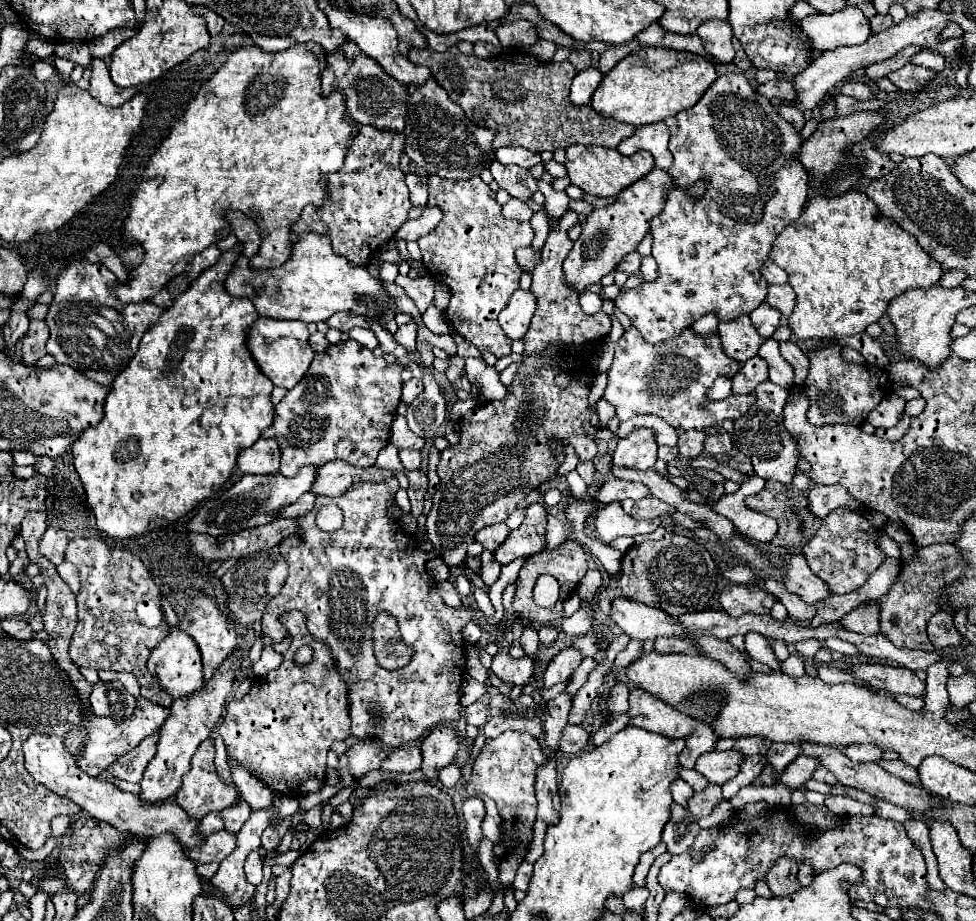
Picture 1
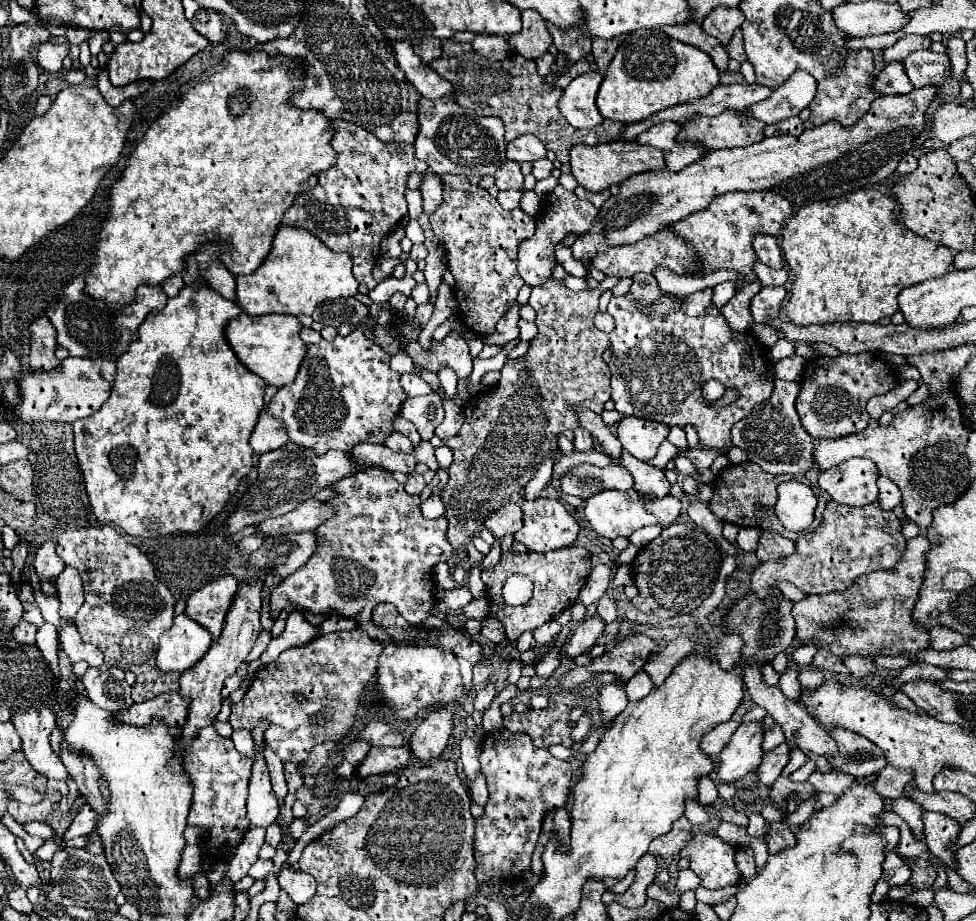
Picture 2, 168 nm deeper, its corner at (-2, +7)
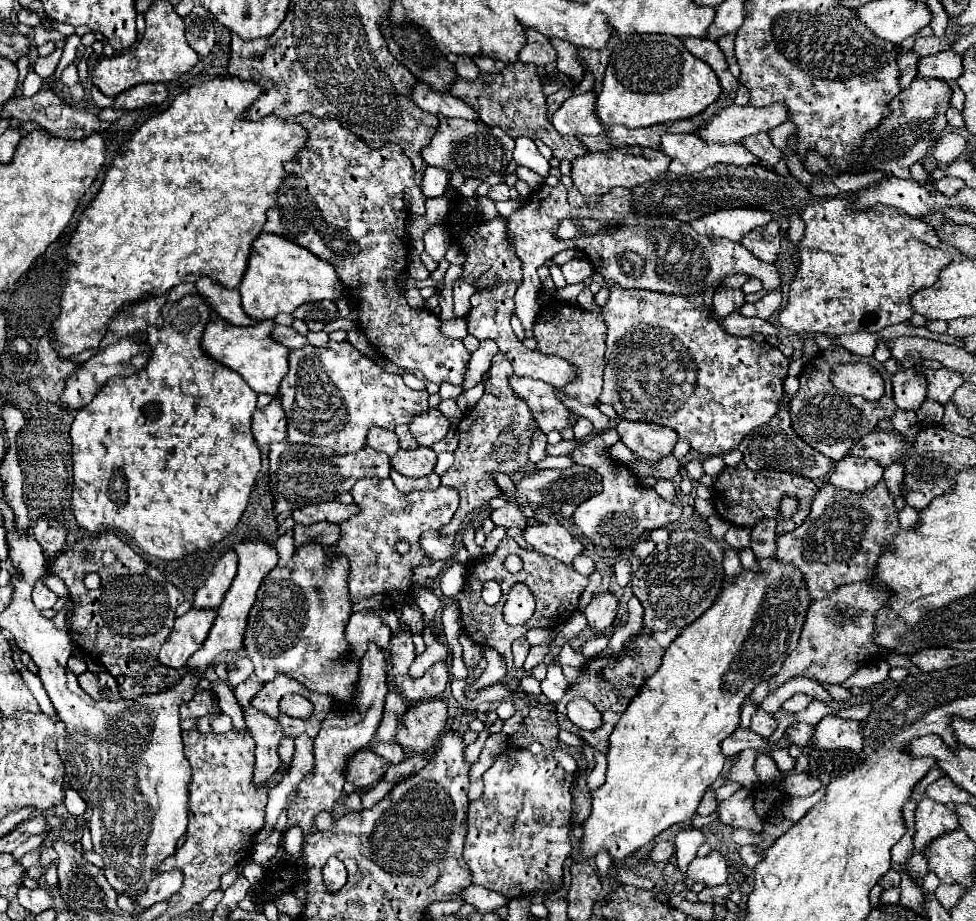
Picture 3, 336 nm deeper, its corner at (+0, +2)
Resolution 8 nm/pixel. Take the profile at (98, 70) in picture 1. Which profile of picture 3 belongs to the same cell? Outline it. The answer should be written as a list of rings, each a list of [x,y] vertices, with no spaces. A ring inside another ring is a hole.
[[[141,83],[127,91],[123,91],[119,97],[115,97],[113,109],[139,109],[153,103],[163,103],[167,99],[167,85],[165,83]]]

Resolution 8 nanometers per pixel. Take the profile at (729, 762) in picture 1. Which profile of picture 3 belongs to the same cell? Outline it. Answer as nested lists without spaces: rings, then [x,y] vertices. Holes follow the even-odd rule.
[[[757,709],[757,713],[755,713],[753,719],[751,719],[749,729],[751,729],[753,733],[757,733],[761,739],[769,739],[769,737],[773,735],[773,731],[777,729],[777,721],[773,719],[771,713],[765,713],[765,711]]]

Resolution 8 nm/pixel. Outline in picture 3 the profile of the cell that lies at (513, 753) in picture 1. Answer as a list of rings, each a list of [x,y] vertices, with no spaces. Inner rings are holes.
[[[509,745],[485,775],[485,791],[479,801],[469,803],[467,811],[467,839],[463,859],[471,869],[473,883],[497,891],[507,899],[521,897],[533,891],[551,893],[559,889],[563,877],[563,863],[571,853],[569,825],[571,825],[571,785],[573,777],[565,777],[565,769],[555,761],[551,749],[533,755],[529,749]]]

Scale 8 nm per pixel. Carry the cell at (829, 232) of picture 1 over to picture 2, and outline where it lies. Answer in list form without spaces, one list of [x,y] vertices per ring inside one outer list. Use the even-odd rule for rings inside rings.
[[[855,190],[851,194],[845,194],[841,198],[829,198],[825,202],[813,202],[807,204],[803,208],[797,210],[795,216],[791,216],[785,222],[785,228],[781,230],[781,250],[783,250],[783,258],[789,266],[789,272],[793,276],[793,286],[791,286],[791,296],[789,302],[785,306],[785,314],[791,322],[795,322],[797,326],[805,326],[805,324],[831,324],[831,322],[879,322],[885,316],[893,316],[899,306],[897,306],[897,296],[903,288],[913,286],[917,282],[925,282],[929,278],[939,278],[943,274],[947,274],[951,270],[953,264],[953,252],[947,246],[941,246],[937,242],[929,242],[927,238],[921,238],[919,234],[911,232],[909,228],[905,228],[905,224],[899,220],[899,204],[897,200],[893,200],[887,194],[881,194],[879,190]]]

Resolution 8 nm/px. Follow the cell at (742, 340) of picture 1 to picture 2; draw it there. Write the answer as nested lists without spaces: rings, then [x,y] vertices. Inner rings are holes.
[[[755,280],[737,290],[737,294],[721,308],[721,314],[735,332],[745,332],[753,328],[753,318],[749,312],[749,300],[761,290],[761,282]]]

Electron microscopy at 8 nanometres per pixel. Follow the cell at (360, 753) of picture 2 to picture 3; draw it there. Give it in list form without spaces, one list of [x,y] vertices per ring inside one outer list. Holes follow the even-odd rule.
[[[373,739],[369,743],[369,749],[381,757],[385,757],[389,763],[399,763],[403,761],[403,747],[399,743],[381,743],[377,739]]]

